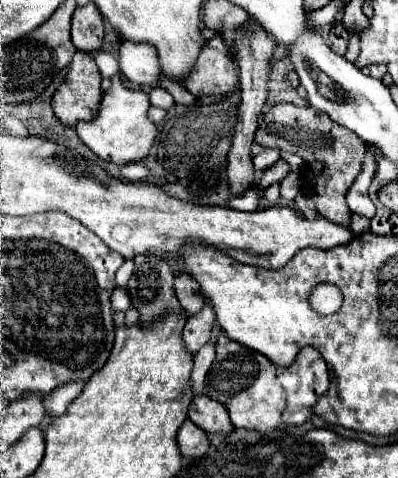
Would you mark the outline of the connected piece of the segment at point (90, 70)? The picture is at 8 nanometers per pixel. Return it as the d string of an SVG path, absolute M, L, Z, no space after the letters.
M76 52L66 80L52 96L54 114L64 126L74 126L78 120L96 118L100 94L100 72L94 58L86 52Z

